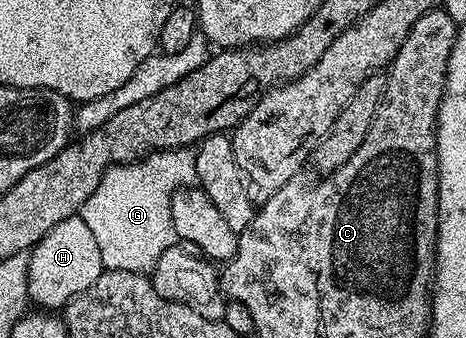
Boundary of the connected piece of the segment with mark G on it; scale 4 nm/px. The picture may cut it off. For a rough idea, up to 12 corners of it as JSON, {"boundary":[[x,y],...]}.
{"boundary":[[195,150],[108,165],[81,211],[103,269],[154,270]]}

